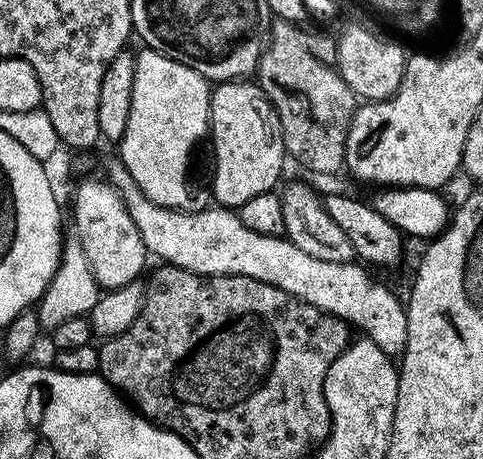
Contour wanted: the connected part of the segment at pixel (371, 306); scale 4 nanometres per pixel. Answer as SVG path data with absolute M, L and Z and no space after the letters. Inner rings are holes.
M116 157L108 163L106 178L122 197L134 225L138 225L138 233L149 256L156 258L157 255L165 264L199 275L241 275L266 281L266 285L274 285L294 297L305 299L309 308L325 316L361 327L364 330L361 332L389 357L403 356L408 340L405 304L390 288L375 283L359 262L318 261L318 257L302 253L302 249L287 237L246 229L235 210L223 211L217 205L209 206L207 211L172 211L169 207L160 207L144 196L126 165Z

